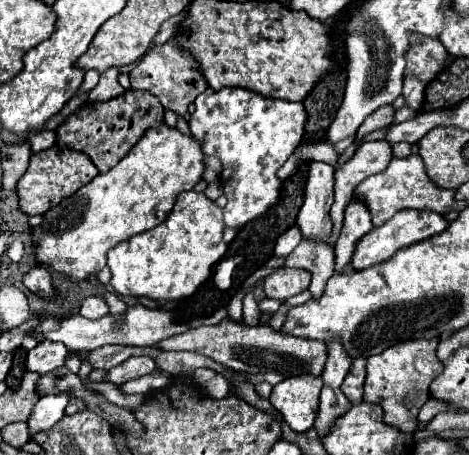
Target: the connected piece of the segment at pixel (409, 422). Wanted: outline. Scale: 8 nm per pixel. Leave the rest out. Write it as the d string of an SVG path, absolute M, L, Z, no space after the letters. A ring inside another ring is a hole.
M438 338L434 340L408 340L386 348L366 362L364 402L378 404L384 410L384 422L400 432L416 432L416 416L424 402L430 398L428 386L442 372L442 362L436 356Z

